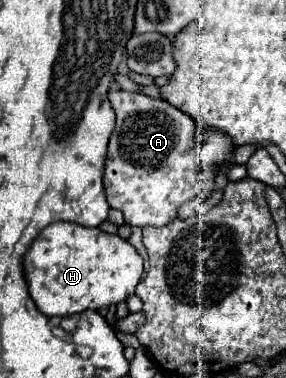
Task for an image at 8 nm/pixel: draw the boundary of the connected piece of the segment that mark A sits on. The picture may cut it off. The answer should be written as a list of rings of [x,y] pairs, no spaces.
[[[110,91],[108,99],[116,113],[116,125],[110,135],[102,181],[108,205],[124,213],[126,225],[160,227],[176,217],[178,207],[182,203],[206,201],[214,187],[214,165],[232,155],[234,151],[232,141],[228,141],[228,137],[224,137],[222,133],[210,131],[206,143],[196,147],[196,135],[194,135],[196,125],[192,125],[192,117],[186,117],[186,113],[180,113],[164,99],[150,99],[142,93],[130,93],[130,91]]]

